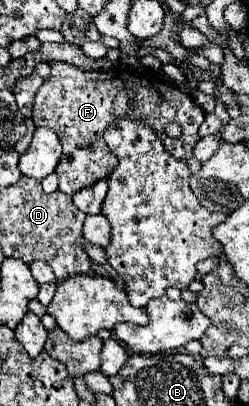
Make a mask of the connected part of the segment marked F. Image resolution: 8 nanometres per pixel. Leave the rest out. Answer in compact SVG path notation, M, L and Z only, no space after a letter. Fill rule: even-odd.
M51 64L51 80L47 80L35 94L33 124L55 130L61 140L63 154L57 166L59 190L75 194L101 178L107 178L117 166L117 156L105 142L105 130L111 120L133 118L145 120L161 136L165 150L177 158L191 158L193 148L199 142L199 126L205 120L205 112L195 104L193 96L183 94L177 86L163 80L163 76L151 68L129 70L125 64L117 64L101 72L85 72L69 64ZM177 122L183 128L183 136L173 140L165 136L165 126Z

